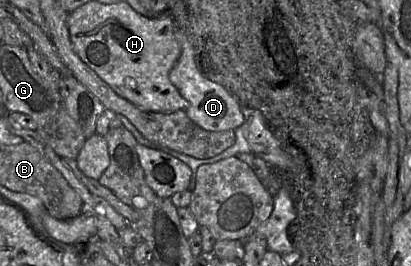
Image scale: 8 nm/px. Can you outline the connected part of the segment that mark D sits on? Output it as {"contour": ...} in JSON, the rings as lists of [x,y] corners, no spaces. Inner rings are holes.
{"contour":[[[178,28],[174,34],[181,45],[181,56],[170,71],[169,79],[189,102],[188,108],[185,110],[189,118],[208,131],[235,130],[240,127],[244,123],[241,104],[222,85],[213,82],[200,71],[194,48],[186,35]]]}

